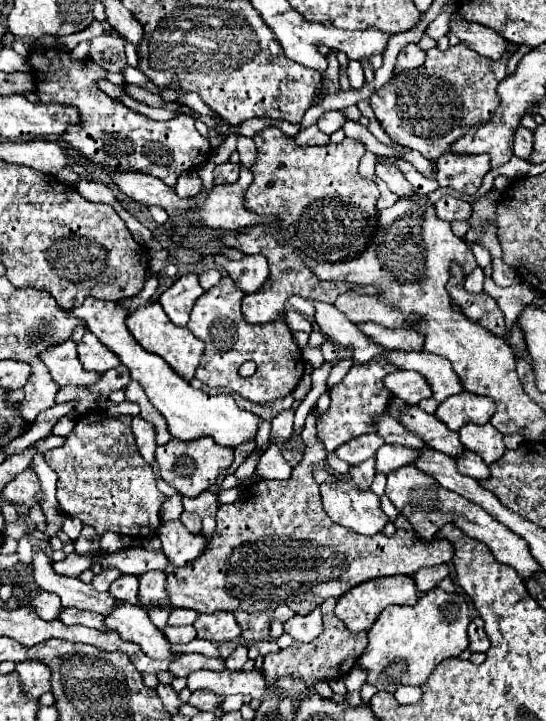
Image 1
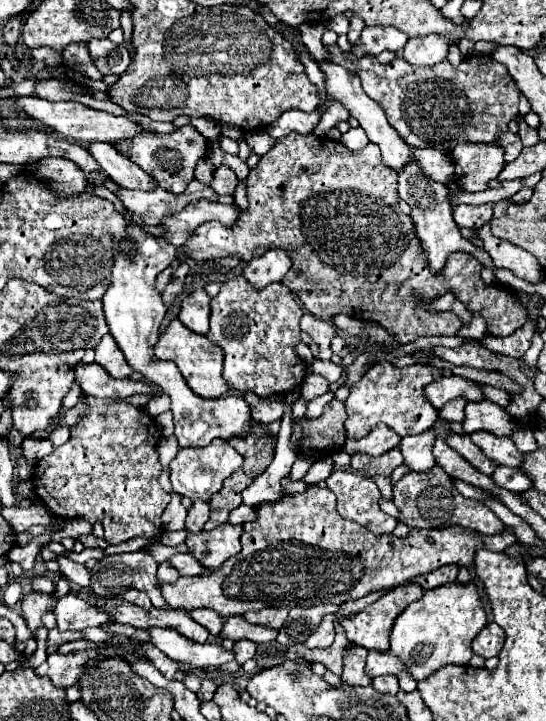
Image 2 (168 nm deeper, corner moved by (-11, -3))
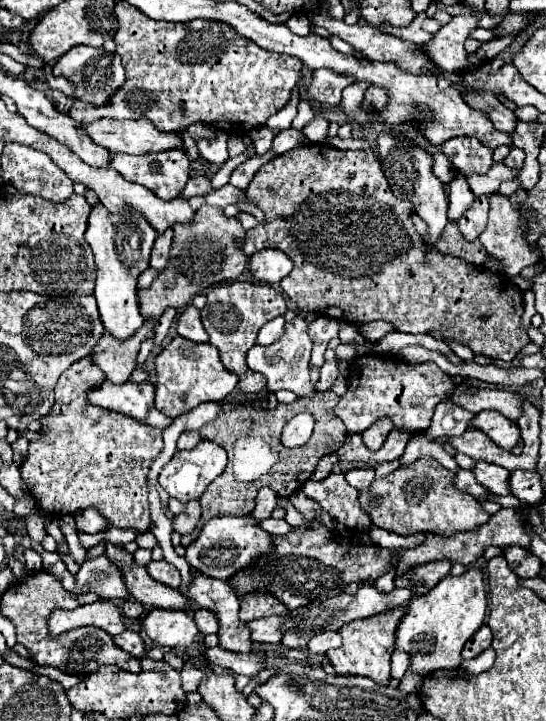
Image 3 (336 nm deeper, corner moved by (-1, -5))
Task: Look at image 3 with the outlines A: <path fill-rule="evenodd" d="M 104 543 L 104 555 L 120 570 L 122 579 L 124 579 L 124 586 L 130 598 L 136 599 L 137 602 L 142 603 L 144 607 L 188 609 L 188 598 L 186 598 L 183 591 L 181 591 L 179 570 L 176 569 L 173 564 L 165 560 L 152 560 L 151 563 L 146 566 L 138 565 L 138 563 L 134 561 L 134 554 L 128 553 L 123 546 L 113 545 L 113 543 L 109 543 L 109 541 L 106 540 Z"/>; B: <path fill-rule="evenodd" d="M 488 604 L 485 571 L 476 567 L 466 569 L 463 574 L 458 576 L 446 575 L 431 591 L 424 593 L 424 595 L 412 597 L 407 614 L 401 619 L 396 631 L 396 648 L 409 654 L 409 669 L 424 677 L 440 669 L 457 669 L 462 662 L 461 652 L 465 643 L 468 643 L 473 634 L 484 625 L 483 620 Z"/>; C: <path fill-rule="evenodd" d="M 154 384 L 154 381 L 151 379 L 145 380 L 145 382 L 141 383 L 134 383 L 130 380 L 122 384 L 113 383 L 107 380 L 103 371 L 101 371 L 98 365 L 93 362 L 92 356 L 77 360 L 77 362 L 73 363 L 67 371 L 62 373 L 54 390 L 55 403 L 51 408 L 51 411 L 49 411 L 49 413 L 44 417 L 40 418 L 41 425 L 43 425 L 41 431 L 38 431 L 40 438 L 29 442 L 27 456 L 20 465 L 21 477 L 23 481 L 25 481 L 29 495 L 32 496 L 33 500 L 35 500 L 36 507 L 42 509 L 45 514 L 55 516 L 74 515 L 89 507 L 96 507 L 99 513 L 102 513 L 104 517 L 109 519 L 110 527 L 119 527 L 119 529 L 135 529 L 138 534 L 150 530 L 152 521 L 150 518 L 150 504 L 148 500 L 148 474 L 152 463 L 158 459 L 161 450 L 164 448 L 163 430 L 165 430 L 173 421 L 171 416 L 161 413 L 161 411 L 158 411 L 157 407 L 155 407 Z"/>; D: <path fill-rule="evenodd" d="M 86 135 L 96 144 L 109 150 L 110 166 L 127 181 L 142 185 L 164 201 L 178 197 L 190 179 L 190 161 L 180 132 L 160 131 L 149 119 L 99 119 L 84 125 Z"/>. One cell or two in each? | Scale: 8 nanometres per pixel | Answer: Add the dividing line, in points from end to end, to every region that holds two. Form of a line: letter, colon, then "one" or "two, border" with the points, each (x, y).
A: two, border (146, 566), (146, 570), (157, 581), (180, 589)
B: one
C: two, border (106, 380), (97, 387), (92, 387), (86, 393), (87, 398), (91, 402), (162, 430)
D: two, border (184, 151), (180, 148), (168, 148), (145, 154), (123, 152), (111, 155)

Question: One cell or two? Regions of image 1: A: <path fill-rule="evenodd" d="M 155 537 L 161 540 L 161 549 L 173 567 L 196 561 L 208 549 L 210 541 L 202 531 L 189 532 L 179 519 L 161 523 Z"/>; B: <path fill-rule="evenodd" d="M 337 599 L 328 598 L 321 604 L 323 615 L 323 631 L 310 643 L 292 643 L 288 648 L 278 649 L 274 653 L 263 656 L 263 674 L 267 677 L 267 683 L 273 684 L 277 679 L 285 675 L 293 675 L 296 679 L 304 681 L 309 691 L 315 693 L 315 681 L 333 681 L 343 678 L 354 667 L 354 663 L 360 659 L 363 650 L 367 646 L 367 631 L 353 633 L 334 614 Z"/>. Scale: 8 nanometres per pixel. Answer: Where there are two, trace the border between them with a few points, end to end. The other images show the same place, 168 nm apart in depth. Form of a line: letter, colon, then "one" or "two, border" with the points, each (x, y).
A: one
B: one

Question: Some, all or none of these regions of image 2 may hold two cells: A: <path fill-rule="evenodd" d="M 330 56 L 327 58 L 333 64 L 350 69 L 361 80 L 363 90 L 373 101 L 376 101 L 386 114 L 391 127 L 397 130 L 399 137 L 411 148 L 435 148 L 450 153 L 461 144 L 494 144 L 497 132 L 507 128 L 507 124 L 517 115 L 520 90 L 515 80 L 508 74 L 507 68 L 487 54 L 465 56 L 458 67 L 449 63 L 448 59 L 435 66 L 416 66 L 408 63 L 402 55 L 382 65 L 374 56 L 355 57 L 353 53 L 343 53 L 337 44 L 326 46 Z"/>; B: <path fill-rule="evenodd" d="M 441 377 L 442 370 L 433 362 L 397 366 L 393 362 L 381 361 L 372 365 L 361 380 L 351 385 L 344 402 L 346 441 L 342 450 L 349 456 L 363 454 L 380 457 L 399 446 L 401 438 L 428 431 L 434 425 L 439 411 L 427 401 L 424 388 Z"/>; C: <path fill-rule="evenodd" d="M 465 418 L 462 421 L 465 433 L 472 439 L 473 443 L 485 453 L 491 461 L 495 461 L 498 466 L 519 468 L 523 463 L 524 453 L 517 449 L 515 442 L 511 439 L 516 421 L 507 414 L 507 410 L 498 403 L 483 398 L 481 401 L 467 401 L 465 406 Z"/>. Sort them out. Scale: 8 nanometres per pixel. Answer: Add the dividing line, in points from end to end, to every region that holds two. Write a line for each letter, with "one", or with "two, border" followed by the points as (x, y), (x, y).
A: one
B: two, border (401, 437), (392, 428), (380, 423), (365, 436), (346, 438)
C: two, border (470, 435), (475, 430), (486, 430), (497, 435), (509, 436)

